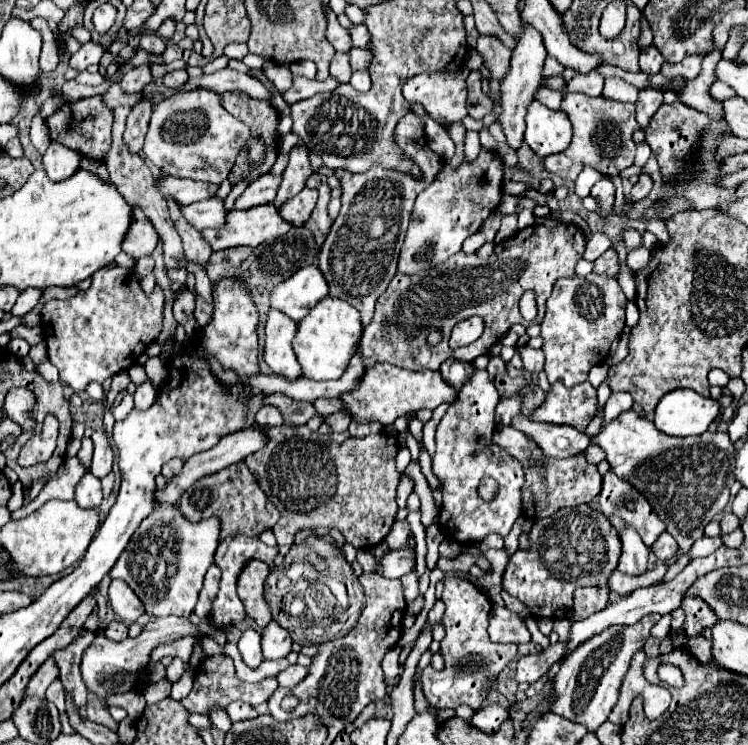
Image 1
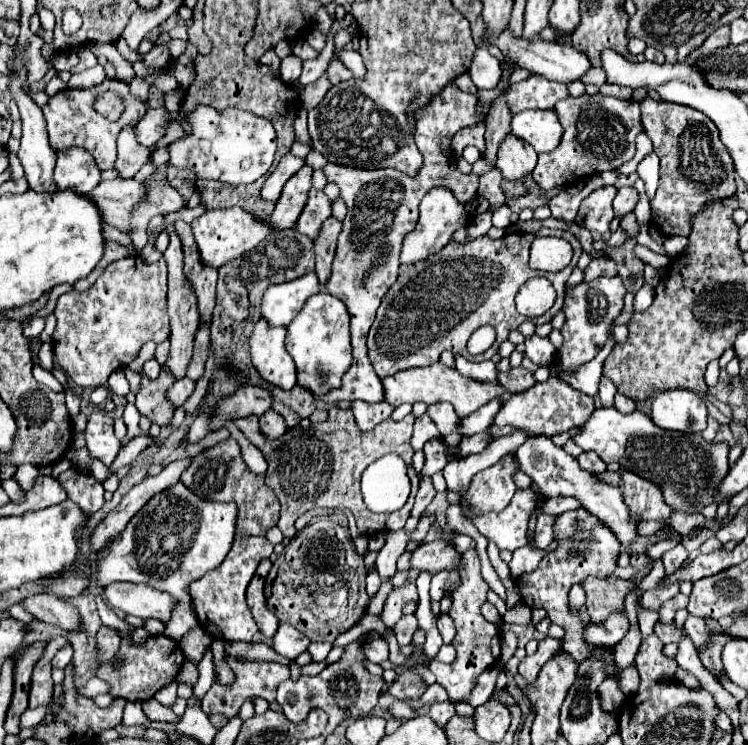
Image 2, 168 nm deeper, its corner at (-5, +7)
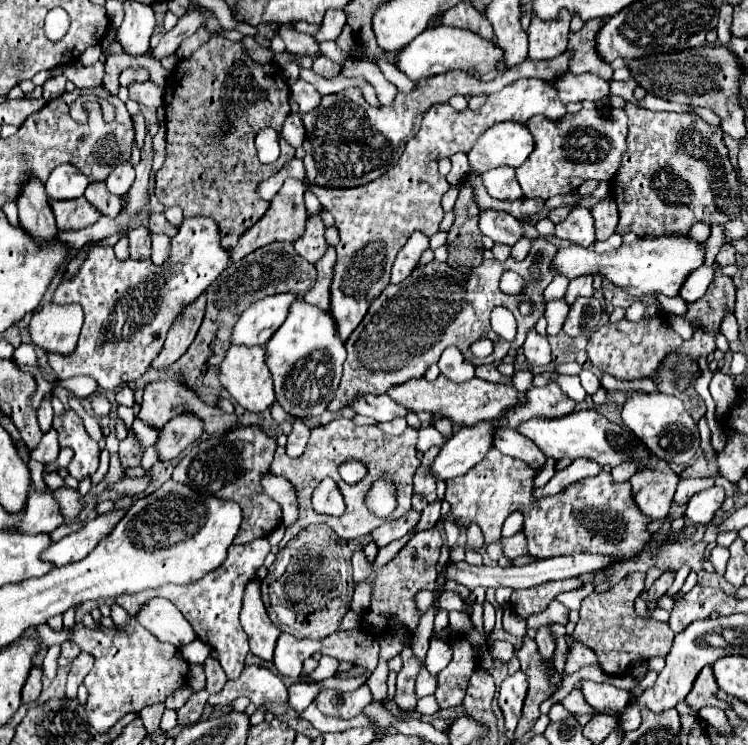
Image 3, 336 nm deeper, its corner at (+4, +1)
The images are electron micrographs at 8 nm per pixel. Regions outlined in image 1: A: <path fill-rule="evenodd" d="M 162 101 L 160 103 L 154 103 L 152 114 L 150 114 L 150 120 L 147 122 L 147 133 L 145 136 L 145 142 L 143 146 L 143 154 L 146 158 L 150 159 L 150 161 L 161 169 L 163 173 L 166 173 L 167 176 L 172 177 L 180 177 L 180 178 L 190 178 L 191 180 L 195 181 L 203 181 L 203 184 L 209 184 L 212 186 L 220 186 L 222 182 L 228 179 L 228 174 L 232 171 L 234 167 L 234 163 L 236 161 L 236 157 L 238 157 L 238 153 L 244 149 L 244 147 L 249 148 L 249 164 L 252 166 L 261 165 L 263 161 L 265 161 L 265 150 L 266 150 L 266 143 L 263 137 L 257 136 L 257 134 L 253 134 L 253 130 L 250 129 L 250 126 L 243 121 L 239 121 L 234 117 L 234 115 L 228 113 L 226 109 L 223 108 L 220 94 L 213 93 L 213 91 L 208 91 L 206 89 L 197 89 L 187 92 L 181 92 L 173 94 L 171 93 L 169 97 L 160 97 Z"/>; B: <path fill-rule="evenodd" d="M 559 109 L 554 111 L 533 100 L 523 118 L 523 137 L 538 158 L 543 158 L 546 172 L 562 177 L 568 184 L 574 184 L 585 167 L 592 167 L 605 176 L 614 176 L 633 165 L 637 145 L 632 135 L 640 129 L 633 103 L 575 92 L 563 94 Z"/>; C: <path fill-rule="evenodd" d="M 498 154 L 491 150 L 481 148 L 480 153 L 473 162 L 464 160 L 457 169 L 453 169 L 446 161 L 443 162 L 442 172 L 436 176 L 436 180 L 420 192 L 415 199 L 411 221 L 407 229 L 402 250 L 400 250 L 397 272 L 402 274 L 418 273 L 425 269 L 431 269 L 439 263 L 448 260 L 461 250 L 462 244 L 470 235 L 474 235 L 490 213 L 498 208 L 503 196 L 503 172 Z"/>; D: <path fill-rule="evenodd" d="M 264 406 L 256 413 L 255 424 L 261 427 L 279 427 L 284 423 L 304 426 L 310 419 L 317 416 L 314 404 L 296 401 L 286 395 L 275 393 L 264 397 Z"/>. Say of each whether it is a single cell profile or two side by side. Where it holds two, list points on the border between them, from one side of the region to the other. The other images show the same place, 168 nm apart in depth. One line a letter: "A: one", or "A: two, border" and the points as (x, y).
A: one
B: two, border (560, 110), (566, 115), (570, 123), (570, 142), (559, 152), (552, 153), (543, 158)
C: one
D: two, border (264, 406), (273, 405), (285, 422)

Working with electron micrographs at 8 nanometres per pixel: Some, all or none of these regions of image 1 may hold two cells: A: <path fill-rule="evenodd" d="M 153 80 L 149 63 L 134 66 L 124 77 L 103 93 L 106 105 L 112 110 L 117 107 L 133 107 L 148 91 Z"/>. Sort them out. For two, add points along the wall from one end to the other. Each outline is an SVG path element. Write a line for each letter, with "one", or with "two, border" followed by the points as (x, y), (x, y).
A: two, border (119, 82), (119, 85), (126, 92), (141, 90), (144, 93)

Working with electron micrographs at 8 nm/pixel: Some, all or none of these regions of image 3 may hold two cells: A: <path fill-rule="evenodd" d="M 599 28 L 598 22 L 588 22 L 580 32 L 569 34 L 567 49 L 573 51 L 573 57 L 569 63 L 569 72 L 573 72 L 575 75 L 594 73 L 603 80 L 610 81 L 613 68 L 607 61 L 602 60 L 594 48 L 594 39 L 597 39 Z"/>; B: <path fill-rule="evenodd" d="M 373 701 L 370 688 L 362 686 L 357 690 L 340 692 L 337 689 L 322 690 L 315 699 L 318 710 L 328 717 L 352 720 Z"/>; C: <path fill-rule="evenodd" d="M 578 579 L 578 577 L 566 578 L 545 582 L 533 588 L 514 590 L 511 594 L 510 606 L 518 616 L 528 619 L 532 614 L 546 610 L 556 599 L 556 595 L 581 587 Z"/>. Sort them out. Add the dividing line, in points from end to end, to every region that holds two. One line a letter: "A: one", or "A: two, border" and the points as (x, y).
A: one
B: one
C: one

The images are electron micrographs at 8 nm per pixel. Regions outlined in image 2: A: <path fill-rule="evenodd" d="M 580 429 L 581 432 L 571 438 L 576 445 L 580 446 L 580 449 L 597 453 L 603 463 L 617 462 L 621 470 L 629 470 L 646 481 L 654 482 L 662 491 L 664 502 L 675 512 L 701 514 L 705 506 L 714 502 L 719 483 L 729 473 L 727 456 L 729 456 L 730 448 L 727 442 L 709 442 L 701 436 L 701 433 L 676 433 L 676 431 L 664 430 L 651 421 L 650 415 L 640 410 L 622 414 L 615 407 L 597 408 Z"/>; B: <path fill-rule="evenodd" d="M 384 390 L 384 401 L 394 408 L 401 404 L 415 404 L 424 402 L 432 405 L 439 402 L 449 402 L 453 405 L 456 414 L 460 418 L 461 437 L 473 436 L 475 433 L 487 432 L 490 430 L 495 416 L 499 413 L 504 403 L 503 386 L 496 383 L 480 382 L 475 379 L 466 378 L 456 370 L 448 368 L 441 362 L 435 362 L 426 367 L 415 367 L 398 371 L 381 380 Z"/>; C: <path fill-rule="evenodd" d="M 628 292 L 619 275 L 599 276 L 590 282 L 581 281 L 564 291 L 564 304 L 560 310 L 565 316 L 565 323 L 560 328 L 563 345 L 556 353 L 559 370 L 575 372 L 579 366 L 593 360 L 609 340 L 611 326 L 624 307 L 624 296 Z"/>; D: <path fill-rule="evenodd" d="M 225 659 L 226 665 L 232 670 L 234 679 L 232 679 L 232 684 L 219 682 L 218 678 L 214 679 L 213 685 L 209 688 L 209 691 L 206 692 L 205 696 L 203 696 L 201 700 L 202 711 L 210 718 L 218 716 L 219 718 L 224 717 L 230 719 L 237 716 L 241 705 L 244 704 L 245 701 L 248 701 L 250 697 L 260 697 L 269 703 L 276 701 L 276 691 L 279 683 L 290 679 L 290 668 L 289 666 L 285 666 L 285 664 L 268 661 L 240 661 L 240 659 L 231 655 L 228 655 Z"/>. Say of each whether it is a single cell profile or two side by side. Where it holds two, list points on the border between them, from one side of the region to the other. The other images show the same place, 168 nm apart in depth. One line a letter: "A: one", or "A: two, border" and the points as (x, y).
A: one
B: two, border (502, 396), (496, 396), (460, 419)
C: one
D: one

